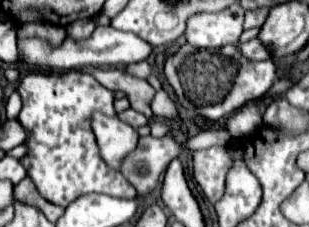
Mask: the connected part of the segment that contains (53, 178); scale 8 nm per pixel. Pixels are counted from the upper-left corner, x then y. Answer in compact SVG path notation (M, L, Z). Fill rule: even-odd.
M70 70L66 74L28 74L20 82L18 94L22 98L18 120L30 132L26 142L30 154L22 158L22 164L46 200L66 208L78 196L90 192L118 198L136 196L136 190L126 182L126 178L118 170L106 166L90 128L90 116L94 110L114 114L114 92L106 90L92 74Z

